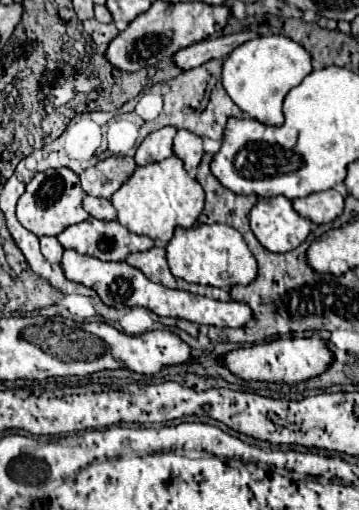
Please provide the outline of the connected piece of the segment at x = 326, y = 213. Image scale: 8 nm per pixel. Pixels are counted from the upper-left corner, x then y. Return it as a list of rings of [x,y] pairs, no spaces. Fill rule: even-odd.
[[[325,190],[305,198],[295,198],[293,208],[313,224],[329,224],[343,212],[343,196],[337,190]]]

